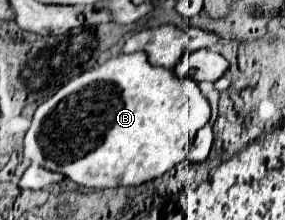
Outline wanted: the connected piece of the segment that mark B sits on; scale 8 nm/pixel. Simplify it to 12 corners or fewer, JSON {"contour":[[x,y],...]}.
{"contour":[[120,54],[34,112],[24,156],[136,186],[210,120],[192,78]]}

